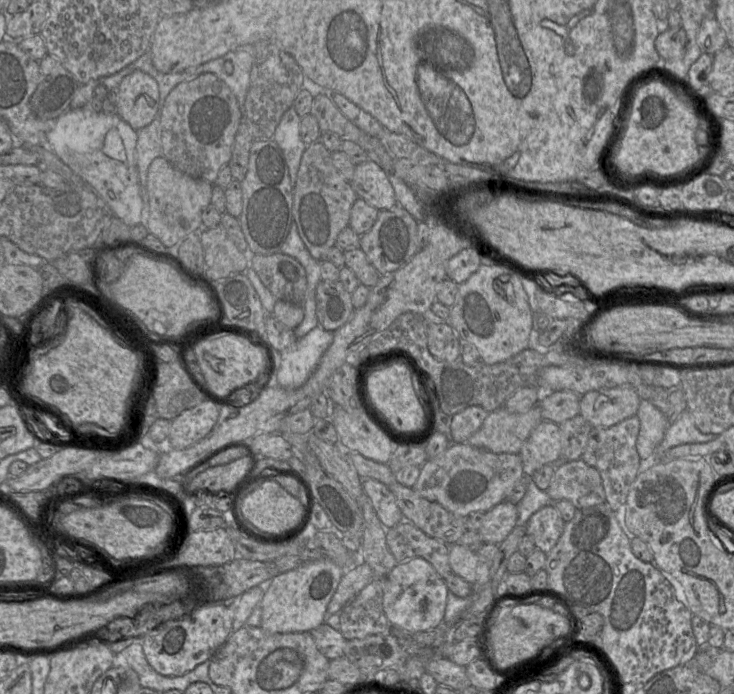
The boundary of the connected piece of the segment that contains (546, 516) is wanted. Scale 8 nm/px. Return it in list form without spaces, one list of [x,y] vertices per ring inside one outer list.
[[[552,503],[542,507],[529,518],[526,534],[533,539],[537,549],[548,553],[562,535],[565,523]]]

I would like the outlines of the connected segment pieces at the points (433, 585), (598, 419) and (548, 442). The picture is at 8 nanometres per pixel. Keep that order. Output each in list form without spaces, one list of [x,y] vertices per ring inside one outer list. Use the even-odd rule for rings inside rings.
[[[415,557],[398,563],[384,578],[383,608],[392,626],[416,634],[441,626],[448,597],[445,580],[425,559]]]
[[[630,385],[603,388],[585,393],[580,397],[580,415],[592,427],[608,428],[634,416],[640,397]]]
[[[542,420],[523,444],[520,453],[523,476],[531,477],[545,464],[561,458],[561,434],[559,425]]]

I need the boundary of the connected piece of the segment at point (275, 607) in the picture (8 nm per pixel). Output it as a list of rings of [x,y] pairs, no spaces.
[[[330,559],[303,562],[299,567],[274,576],[265,585],[261,628],[269,633],[311,632],[326,621],[328,605],[345,570]]]

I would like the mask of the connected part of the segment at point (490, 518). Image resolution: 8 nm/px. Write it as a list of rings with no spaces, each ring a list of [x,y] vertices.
[[[506,500],[487,511],[479,529],[484,544],[502,543],[515,528],[517,518],[517,506]]]

